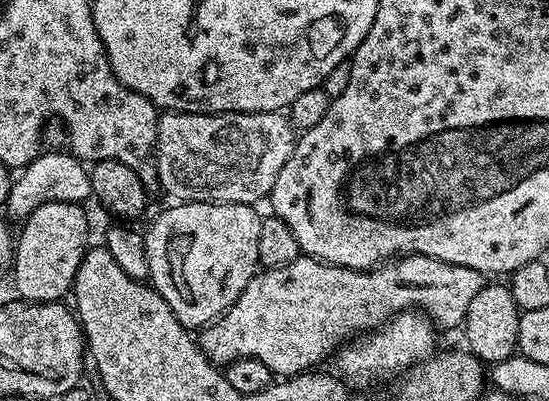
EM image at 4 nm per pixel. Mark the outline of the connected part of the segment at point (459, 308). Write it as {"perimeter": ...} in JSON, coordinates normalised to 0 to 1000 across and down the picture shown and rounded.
{"perimeter":[[[550,633],[537,653],[523,653],[523,663],[470,676],[423,763],[386,808],[364,820],[362,855],[373,890],[397,913],[443,893],[472,893],[472,903],[492,918],[499,940],[546,938],[550,928],[583,910],[577,905],[599,885],[601,895],[630,853],[692,818],[740,773],[765,773],[780,783],[798,820],[838,820],[847,805],[851,763],[858,763],[865,733],[880,723],[883,706],[887,691],[882,678],[858,673],[858,663],[829,663],[783,638],[727,638],[674,668],[670,678],[656,678],[645,668],[592,658]]]}

